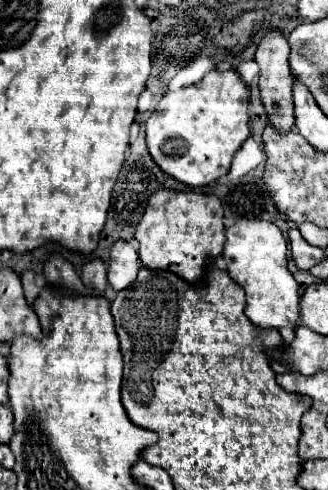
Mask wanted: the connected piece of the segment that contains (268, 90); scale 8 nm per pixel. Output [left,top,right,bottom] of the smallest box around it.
[255,30,295,134]

